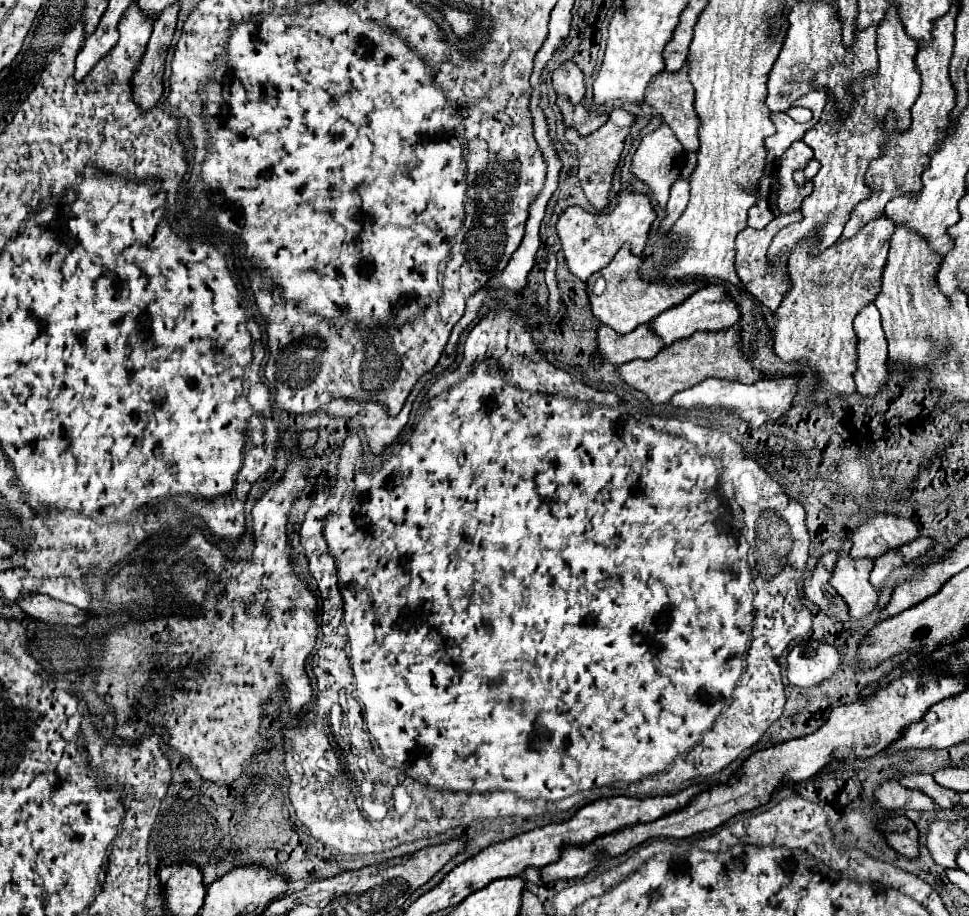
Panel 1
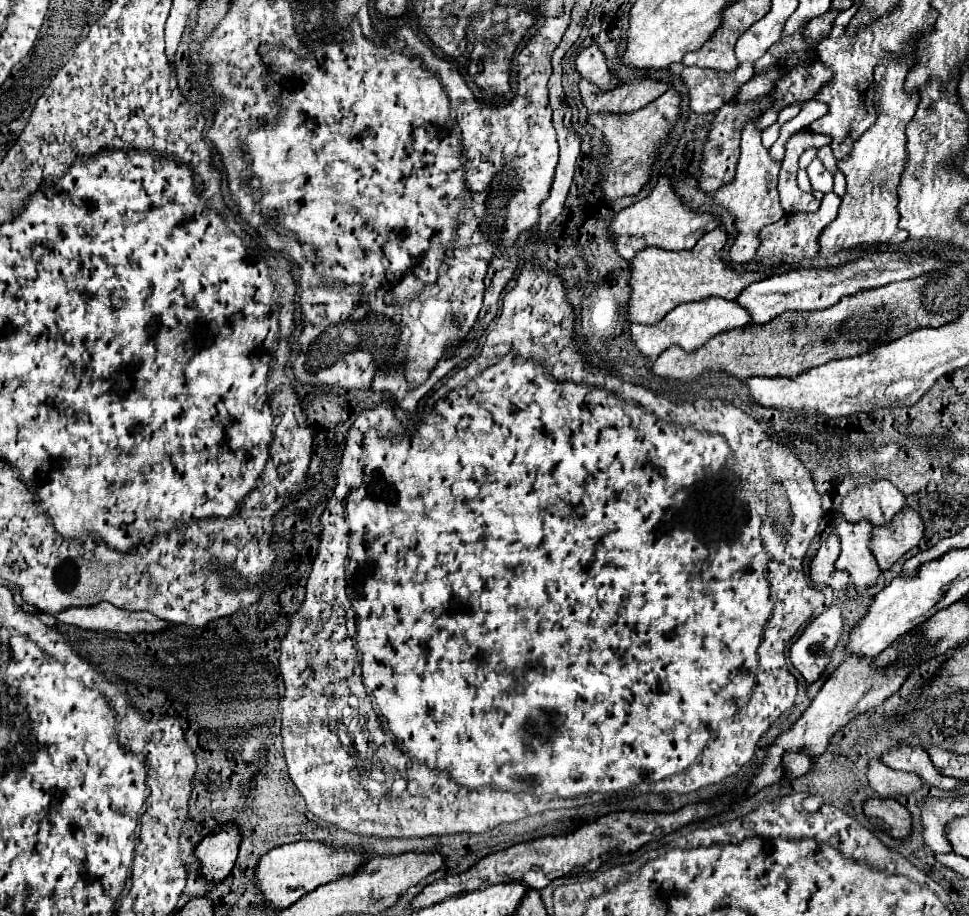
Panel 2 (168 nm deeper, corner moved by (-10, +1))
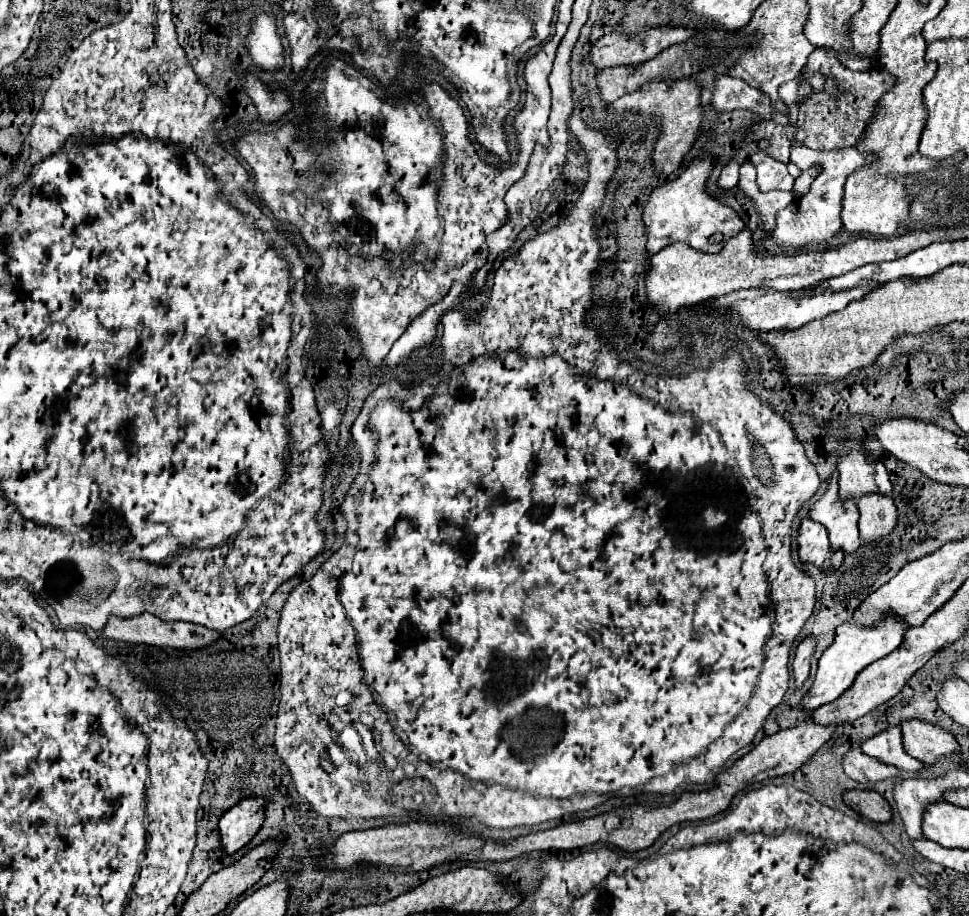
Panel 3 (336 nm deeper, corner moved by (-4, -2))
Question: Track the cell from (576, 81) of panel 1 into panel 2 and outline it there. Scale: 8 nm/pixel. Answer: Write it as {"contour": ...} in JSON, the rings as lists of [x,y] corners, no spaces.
{"contour":[[[591,45],[587,49],[583,49],[577,59],[575,59],[575,67],[579,71],[579,75],[583,79],[589,79],[591,83],[595,83],[601,91],[609,91],[611,87],[615,87],[615,79],[609,73],[607,61],[603,57],[603,53]]]}

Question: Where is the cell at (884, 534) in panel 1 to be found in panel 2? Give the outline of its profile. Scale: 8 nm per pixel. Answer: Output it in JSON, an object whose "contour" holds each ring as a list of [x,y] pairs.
{"contour":[[[889,481],[857,487],[845,497],[841,505],[841,511],[849,523],[867,519],[873,527],[889,527],[903,509],[905,497]]]}

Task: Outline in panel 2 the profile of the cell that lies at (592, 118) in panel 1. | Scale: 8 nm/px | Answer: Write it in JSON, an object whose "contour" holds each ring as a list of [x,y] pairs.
{"contour":[[[587,79],[579,81],[581,99],[589,113],[631,113],[651,103],[667,89],[669,87],[665,83],[659,83],[655,79],[627,81],[625,85],[619,85],[611,91],[601,91]]]}

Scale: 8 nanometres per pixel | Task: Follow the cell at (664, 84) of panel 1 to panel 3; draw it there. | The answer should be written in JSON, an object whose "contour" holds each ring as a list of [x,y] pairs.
{"contour":[[[719,76],[713,90],[713,106],[717,110],[751,110],[763,116],[763,120],[773,120],[773,106],[769,94],[751,88],[739,78]]]}

